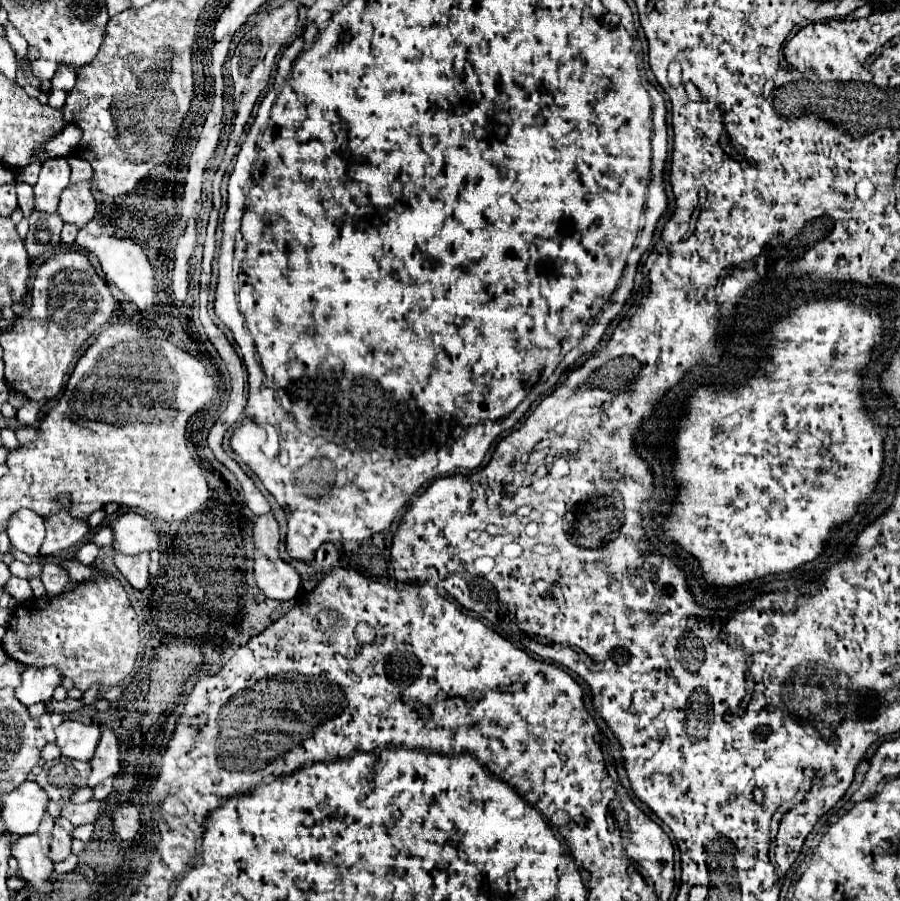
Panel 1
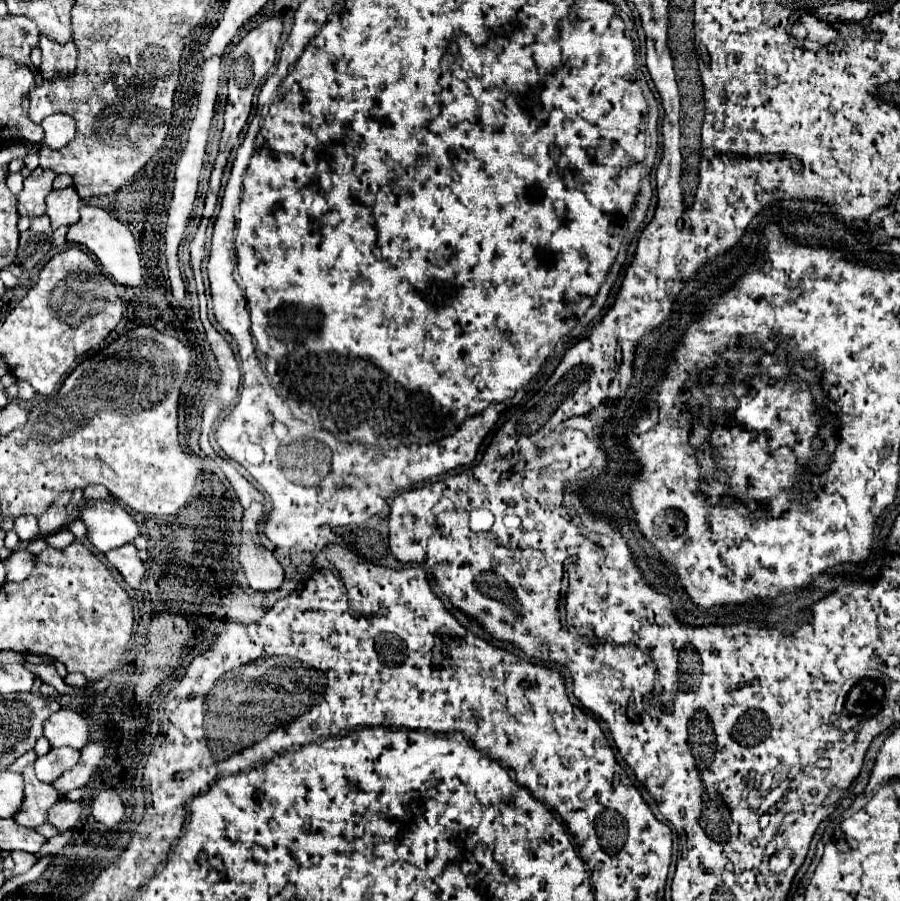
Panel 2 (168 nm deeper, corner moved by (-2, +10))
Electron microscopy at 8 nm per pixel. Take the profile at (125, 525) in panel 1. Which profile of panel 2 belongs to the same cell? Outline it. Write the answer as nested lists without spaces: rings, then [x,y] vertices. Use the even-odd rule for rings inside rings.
[[[84,501],[78,519],[86,525],[86,537],[94,549],[106,553],[140,535],[138,523],[124,507],[112,501]]]

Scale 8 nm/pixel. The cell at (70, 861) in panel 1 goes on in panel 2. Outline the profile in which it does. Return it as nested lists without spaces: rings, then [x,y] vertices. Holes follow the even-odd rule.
[[[12,851],[10,855],[12,855],[12,859],[14,859],[14,869],[12,869],[12,875],[22,875],[22,873],[26,873],[26,871],[28,871],[28,869],[36,863],[34,855],[24,853],[24,851]]]

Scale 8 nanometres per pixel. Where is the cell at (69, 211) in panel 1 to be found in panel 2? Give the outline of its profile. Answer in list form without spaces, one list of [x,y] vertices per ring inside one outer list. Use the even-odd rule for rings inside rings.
[[[70,187],[52,191],[46,197],[46,215],[50,217],[52,229],[58,229],[62,225],[70,227],[80,219],[80,197],[76,197],[76,191]]]

